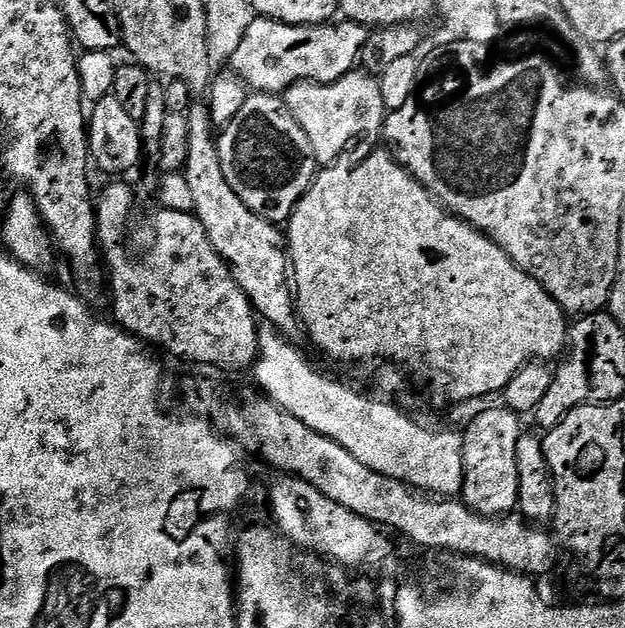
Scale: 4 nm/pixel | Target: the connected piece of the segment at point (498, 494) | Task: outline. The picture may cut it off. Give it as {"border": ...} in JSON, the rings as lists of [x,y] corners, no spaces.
{"border":[[[486,408],[462,432],[463,504],[481,516],[508,516],[517,509],[520,478],[516,466],[516,442],[524,435],[523,417],[511,408]]]}

